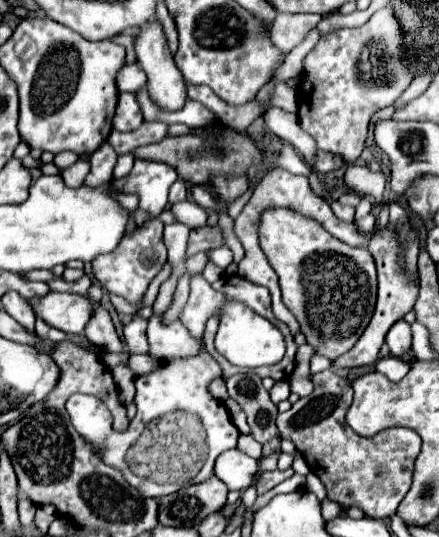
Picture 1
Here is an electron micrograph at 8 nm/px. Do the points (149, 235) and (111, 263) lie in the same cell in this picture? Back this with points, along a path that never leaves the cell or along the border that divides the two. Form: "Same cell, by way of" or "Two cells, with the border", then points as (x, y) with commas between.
Same cell, by way of (127, 247)

